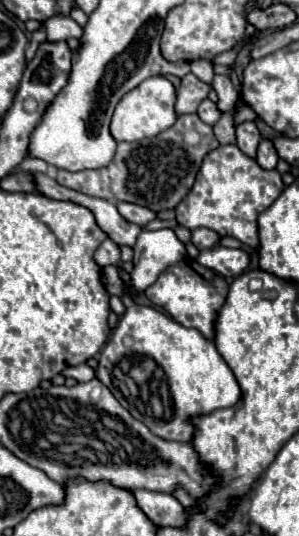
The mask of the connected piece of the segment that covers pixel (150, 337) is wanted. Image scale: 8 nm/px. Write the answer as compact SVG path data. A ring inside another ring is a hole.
M123 296L121 300L125 304L125 314L99 356L97 378L111 390L111 394L119 400L119 404L125 410L129 410L133 418L149 426L153 434L157 434L163 440L189 442L193 426L187 424L187 418L197 414L209 414L217 408L233 406L241 396L239 384L227 362L217 352L215 344L207 340L199 330L185 328L151 306L139 306L131 300L131 296ZM127 338L131 340L131 346L125 346Z

